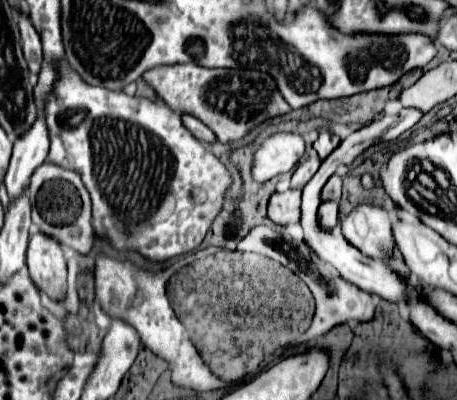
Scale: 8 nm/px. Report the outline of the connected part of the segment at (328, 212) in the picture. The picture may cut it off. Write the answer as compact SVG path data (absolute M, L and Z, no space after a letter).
M322 202L318 208L318 226L322 230L332 230L338 224L338 202Z

